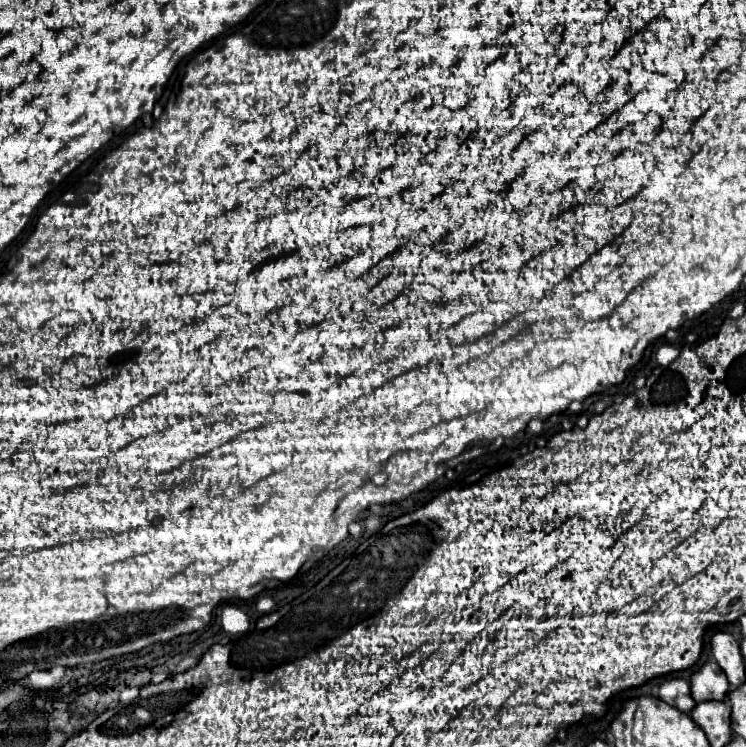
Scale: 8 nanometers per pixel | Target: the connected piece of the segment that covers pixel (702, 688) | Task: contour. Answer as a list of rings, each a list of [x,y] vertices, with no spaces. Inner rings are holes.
[[[708,661],[704,663],[692,677],[690,677],[692,697],[694,701],[726,701],[730,683],[718,663]]]

